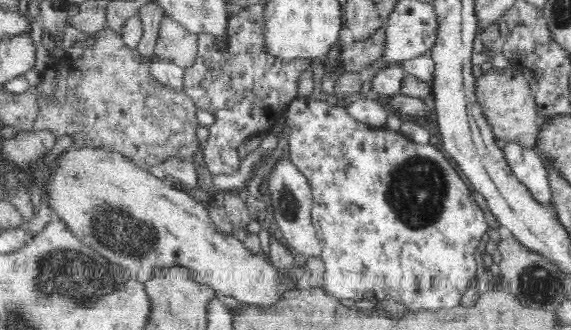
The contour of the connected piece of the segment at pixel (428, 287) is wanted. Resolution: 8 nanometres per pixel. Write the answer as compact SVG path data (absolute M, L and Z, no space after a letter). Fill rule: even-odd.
M320 96L306 100L296 98L284 115L291 124L290 133L286 135L289 160L308 179L313 196L311 221L320 240L321 257L325 262L324 281L320 288L322 292L337 300L350 299L353 301L365 299L376 301L376 298L382 298L388 292L394 301L404 304L410 312L419 312L423 309L434 311L459 306L470 280L474 280L474 276L481 273L476 248L489 227L484 211L472 198L470 188L466 186L466 182L460 178L456 168L442 155L442 152L428 143L422 145L413 142L400 131L392 131L385 127L372 128L366 124L360 125L348 114L344 106L334 104L329 98Z

